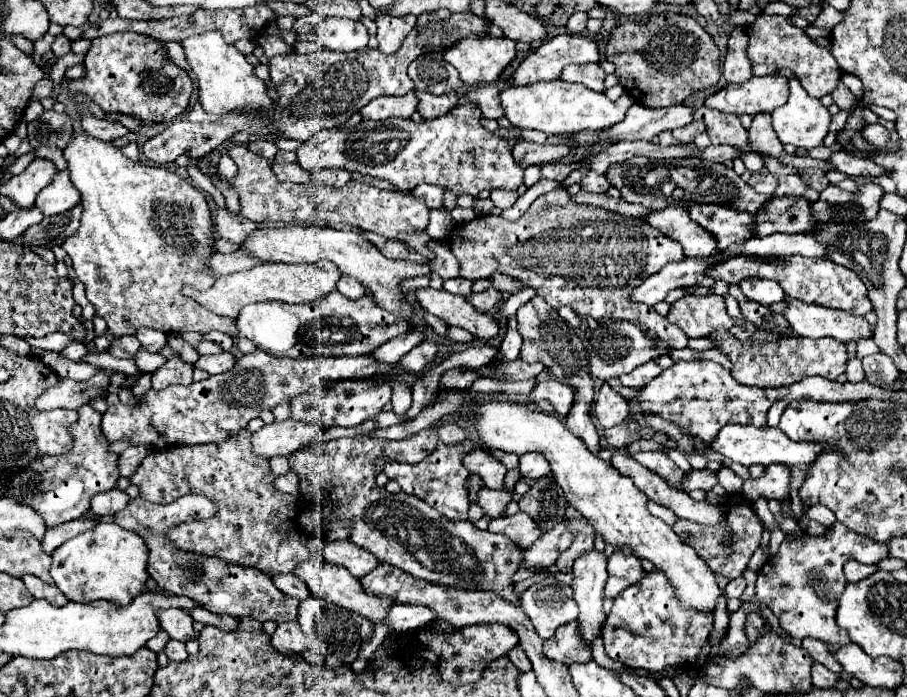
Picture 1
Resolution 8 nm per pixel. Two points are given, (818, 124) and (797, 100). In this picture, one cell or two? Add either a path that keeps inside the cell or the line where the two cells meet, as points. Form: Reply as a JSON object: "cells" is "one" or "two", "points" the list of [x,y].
{"cells":"one","points":[[801,115]]}

